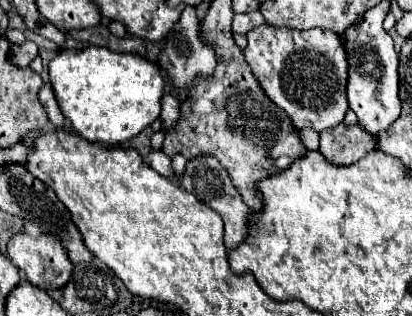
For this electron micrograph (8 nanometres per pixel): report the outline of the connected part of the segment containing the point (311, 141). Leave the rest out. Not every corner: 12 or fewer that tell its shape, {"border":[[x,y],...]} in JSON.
{"border":[[312,129],[298,131],[306,149],[318,147],[318,133]]}

